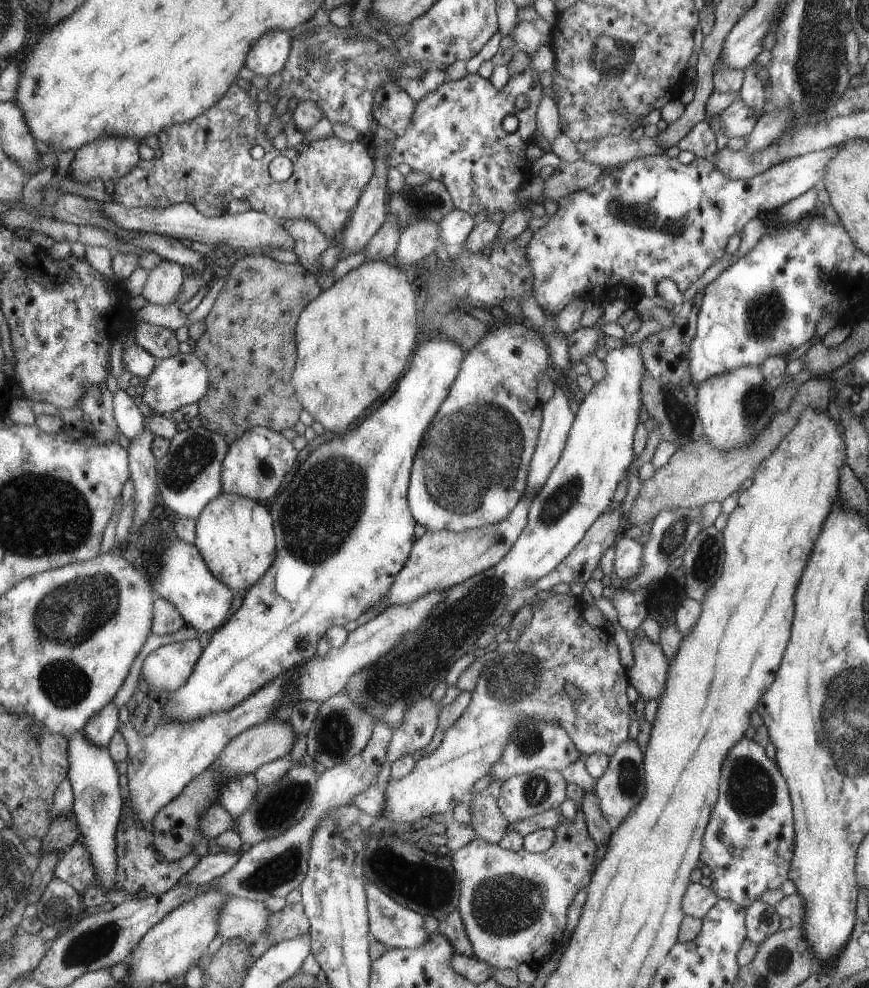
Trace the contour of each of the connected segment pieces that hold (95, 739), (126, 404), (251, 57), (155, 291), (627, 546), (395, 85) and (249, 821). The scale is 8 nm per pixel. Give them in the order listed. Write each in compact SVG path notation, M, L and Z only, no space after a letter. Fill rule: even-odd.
M111 702L107 704L97 716L89 720L89 724L82 732L85 740L95 746L108 748L119 729L120 709Z
M133 389L117 390L114 393L114 410L115 420L128 440L133 440L143 432L144 417L135 405Z
M268 31L252 44L245 67L253 76L269 77L287 62L292 39L288 32Z
M162 259L155 268L151 268L147 273L141 295L148 303L174 303L183 278L179 264Z
M620 535L613 546L613 562L611 562L613 574L621 580L637 576L643 567L644 546L642 540L634 542Z
M388 82L376 91L373 117L378 126L385 126L396 137L401 137L409 126L415 104L401 88L401 82Z
M293 765L291 770L287 770L283 776L279 776L275 782L271 782L267 786L259 786L255 792L253 804L247 806L247 812L243 816L233 818L233 822L237 826L235 832L239 834L241 843L252 846L257 842L275 838L277 834L285 832L291 824L295 824L300 818L299 814L307 810L319 776L319 774L315 774L313 768L309 768L307 765Z

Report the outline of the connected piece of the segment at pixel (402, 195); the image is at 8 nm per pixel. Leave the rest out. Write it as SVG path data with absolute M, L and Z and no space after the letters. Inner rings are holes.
M428 178L414 186L404 183L399 192L387 194L387 204L384 216L395 216L400 231L415 220L427 220L438 225L443 216L454 210L445 186L439 180Z

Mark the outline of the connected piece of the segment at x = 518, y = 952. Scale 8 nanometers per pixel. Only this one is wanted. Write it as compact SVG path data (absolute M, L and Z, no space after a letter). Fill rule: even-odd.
M577 807L573 820L562 817L553 830L553 844L541 853L527 853L522 849L517 852L504 850L475 836L453 854L451 864L459 881L458 910L471 951L476 958L495 969L513 970L522 963L531 966L533 960L539 963L547 958L545 954L555 950L561 942L569 902L575 892L585 888L589 878L592 878L595 841L589 837L583 812Z

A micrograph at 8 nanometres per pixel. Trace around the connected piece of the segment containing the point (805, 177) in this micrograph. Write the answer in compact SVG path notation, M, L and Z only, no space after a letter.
M851 139L781 162L746 180L728 180L714 162L703 158L695 157L689 164L681 164L678 158L669 158L664 153L605 167L589 188L563 196L558 201L557 212L532 234L527 244L534 277L531 296L542 310L555 315L570 300L591 296L604 304L619 299L623 306L645 297L670 312L676 308L674 304L666 302L656 292L660 280L668 278L683 293L713 262L723 257L729 236L737 234L759 210L775 209L820 184L829 160L833 160L833 154L839 154L839 148L847 142Z

